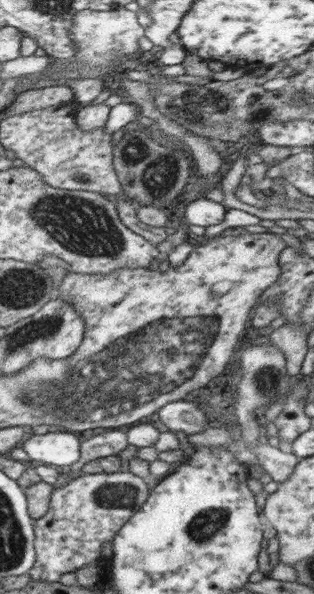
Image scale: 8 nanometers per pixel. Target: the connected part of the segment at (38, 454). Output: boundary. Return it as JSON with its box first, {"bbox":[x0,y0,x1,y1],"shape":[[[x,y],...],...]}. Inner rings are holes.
{"bbox":[22,430,81,466],"shape":[[[70,430],[33,435],[23,440],[22,448],[29,455],[31,464],[71,466],[81,458],[79,439]]]}

